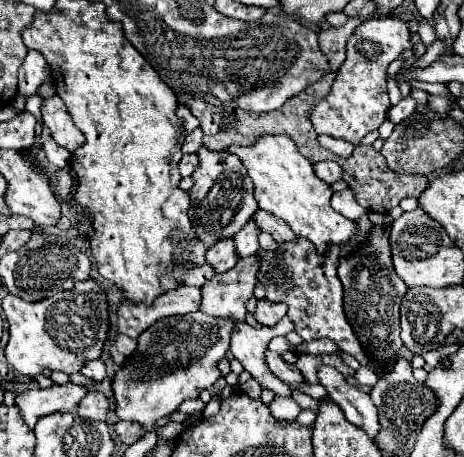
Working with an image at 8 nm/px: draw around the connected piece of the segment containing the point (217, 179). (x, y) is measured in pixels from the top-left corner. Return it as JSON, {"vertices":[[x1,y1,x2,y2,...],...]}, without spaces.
{"vertices":[[201,148,197,152,199,168,193,172,195,186,189,190,193,198,193,206,189,208,189,218,193,218,197,236,211,248,217,240,229,238,237,234,259,208,255,200,253,180,247,176,247,168,235,154,227,154,225,150,215,152,209,148]]}

